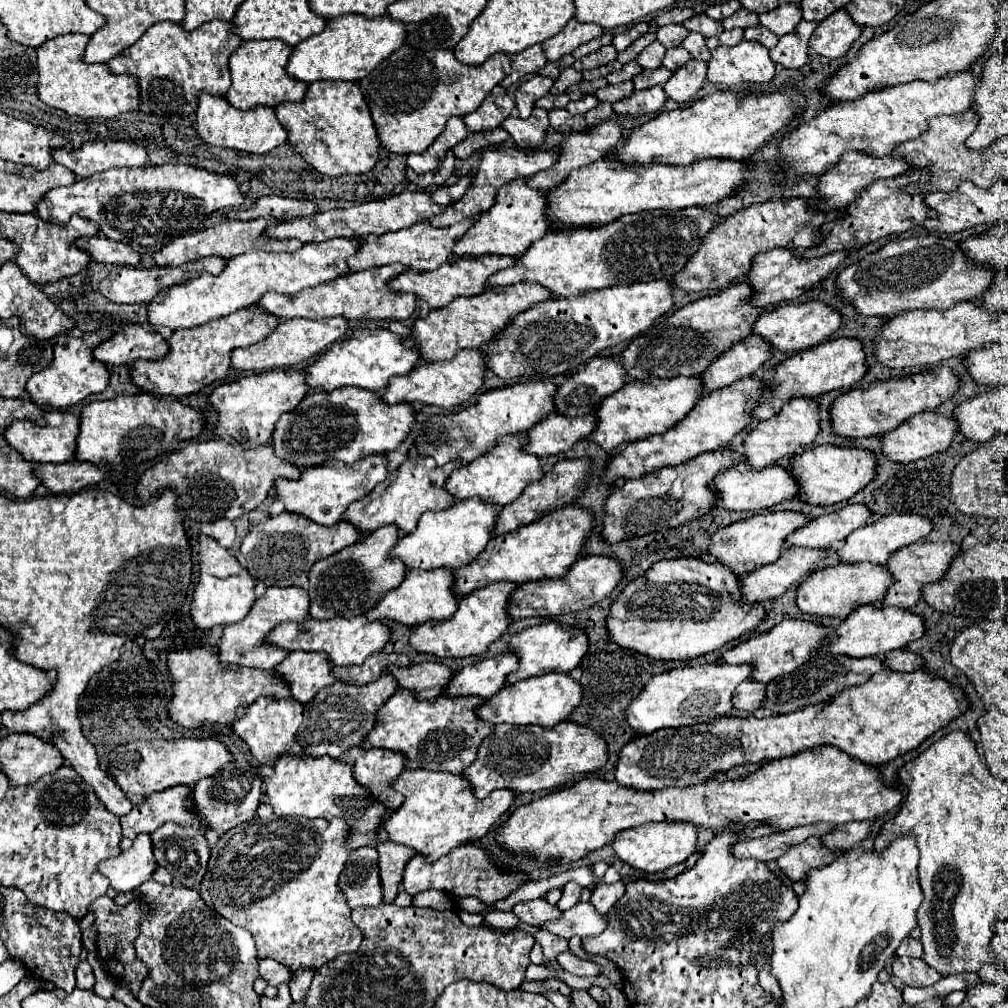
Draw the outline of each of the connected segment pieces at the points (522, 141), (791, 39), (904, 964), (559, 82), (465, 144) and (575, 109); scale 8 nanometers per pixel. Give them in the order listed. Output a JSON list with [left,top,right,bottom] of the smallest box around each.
[[502,107,548,149],[770,19,816,69],[892,957,940,987],[550,67,582,95],[452,137,484,159],[566,95,598,115]]

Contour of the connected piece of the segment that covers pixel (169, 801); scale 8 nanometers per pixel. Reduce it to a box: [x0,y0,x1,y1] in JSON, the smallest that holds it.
[120,787,206,839]

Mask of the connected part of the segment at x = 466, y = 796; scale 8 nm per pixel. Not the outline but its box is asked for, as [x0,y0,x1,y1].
[384,769,516,861]

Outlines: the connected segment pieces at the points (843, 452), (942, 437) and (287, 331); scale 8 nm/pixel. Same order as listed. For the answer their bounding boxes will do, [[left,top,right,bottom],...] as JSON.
[[788,445,878,505],[882,411,958,463],[232,317,348,371]]

